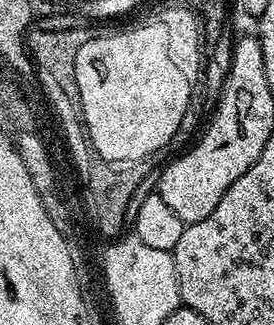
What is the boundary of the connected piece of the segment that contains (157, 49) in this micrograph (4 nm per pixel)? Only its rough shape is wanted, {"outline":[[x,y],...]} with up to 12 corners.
{"outline":[[160,21],[77,49],[82,125],[111,165],[154,156],[191,103]]}

